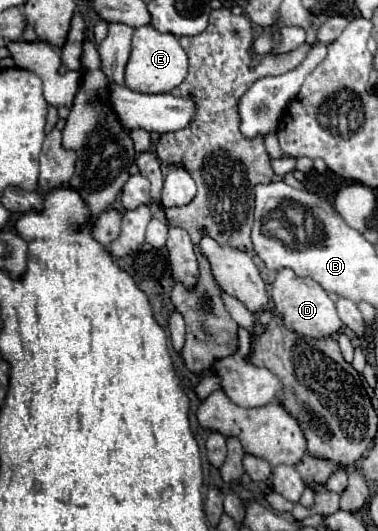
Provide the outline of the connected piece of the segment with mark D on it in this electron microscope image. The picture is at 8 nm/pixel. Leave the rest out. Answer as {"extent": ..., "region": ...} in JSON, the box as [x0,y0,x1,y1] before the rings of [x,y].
{"extent":[271,268,343,338],"region":[[[289,268],[277,272],[277,278],[271,286],[271,298],[275,304],[275,312],[283,316],[285,326],[295,330],[297,334],[309,338],[329,338],[335,336],[343,326],[341,318],[337,316],[335,302],[329,298],[329,294],[315,280],[295,276],[295,272]]]}

